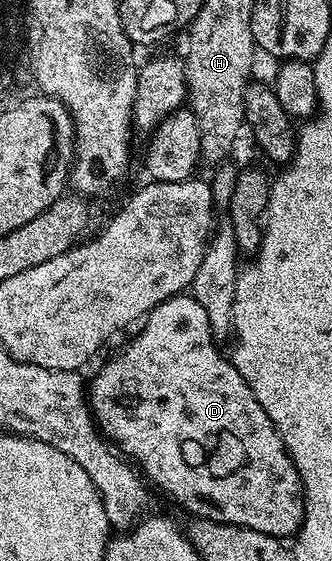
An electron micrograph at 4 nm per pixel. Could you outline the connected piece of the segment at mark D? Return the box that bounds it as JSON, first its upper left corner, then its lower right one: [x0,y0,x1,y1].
[86,294,304,540]

